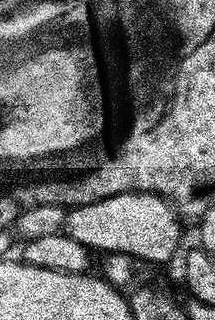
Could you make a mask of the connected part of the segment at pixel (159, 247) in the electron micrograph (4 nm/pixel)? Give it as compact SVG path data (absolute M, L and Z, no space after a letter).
M143 191L115 194L104 201L72 207L63 223L63 234L85 245L88 250L131 255L140 261L165 263L177 251L181 241L181 219L166 199Z

